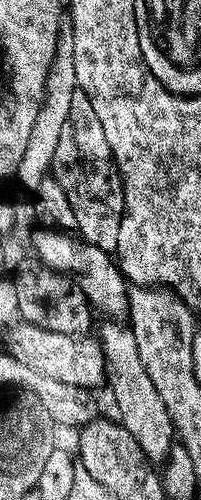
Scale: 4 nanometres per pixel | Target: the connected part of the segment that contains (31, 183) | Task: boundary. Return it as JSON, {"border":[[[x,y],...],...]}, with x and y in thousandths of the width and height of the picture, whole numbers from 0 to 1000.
{"border":[[[333,76],[299,78],[294,102],[274,108],[274,122],[254,126],[254,140],[234,150],[234,182],[214,186],[214,204],[179,244],[144,274],[144,288],[124,298],[124,312],[85,350],[90,364],[144,380],[179,380],[214,358],[244,352],[264,308],[284,308],[284,284],[303,284],[303,260],[323,252],[323,236],[343,236],[343,212],[363,204],[363,188],[383,182],[368,140],[368,92]]]}

